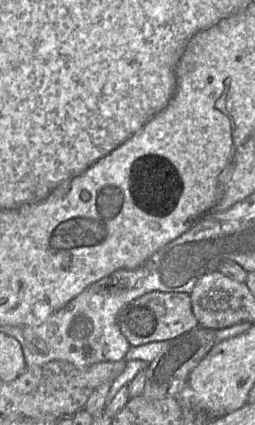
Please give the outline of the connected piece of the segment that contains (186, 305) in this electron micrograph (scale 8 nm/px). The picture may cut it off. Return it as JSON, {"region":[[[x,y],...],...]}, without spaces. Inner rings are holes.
{"region":[[[149,292],[137,298],[121,310],[117,322],[121,333],[133,347],[171,340],[199,326],[190,295],[169,292]]]}

